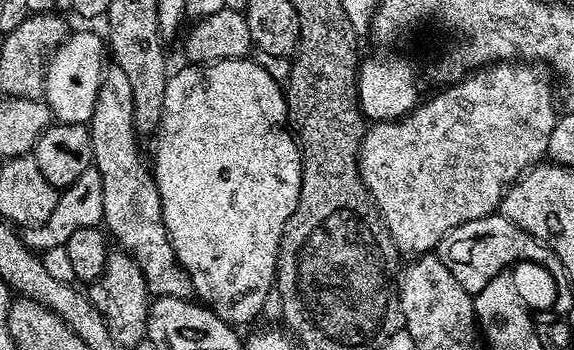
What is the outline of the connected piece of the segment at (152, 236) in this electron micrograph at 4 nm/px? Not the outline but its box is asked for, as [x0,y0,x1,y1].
[88,64,194,298]

